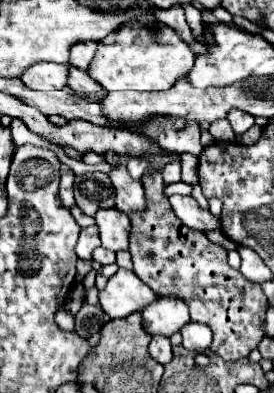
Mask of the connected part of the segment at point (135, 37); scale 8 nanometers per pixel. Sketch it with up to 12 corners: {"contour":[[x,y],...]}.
{"contour":[[126,25],[90,63],[106,91],[164,91],[190,73],[170,27]]}

